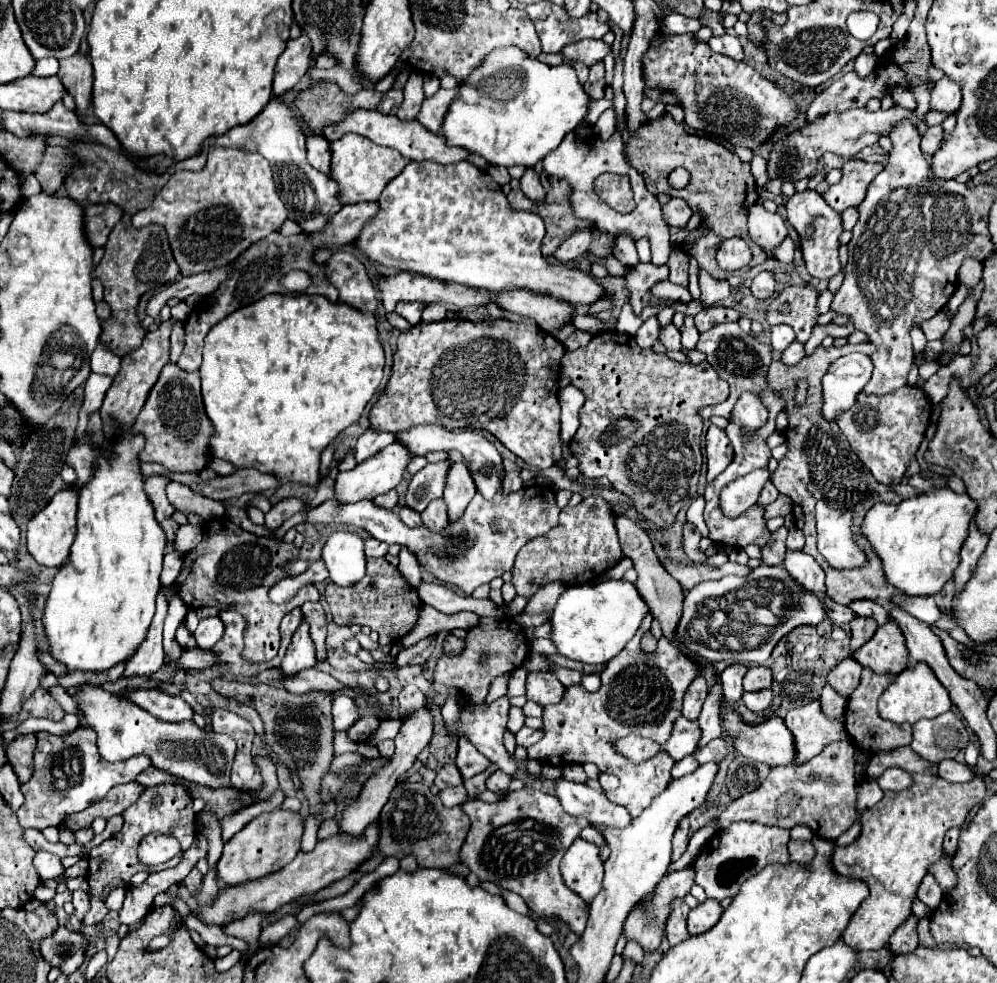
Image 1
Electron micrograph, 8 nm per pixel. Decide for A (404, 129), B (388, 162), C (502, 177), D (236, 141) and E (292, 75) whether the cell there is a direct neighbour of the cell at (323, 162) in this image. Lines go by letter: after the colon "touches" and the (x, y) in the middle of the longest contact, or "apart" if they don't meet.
A: touches (326, 137)
B: touches (331, 159)
C: apart
D: touches (311, 163)
E: apart

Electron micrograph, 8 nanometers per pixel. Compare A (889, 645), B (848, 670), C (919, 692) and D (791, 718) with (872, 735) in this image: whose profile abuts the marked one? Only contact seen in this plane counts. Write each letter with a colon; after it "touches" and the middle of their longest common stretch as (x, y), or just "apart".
A: touches (877, 671)
B: touches (857, 683)
C: touches (885, 717)
D: touches (846, 728)

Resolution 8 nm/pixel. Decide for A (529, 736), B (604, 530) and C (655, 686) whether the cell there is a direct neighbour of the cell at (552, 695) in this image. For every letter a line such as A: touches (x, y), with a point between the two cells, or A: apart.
A: apart
B: apart
C: touches (557, 701)

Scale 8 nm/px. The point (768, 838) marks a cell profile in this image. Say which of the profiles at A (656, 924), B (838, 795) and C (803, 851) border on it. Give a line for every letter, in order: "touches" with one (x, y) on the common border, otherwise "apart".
A: touches (693, 874)
B: touches (755, 822)
C: touches (788, 850)

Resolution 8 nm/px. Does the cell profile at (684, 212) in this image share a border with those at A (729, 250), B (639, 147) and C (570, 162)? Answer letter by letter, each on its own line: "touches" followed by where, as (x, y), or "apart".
A: apart
B: touches (686, 201)
C: touches (664, 217)

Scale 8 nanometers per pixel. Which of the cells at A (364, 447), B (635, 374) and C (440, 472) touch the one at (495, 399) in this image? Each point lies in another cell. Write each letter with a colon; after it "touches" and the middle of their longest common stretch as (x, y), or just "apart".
A: touches (382, 430)
B: touches (560, 361)
C: apart

